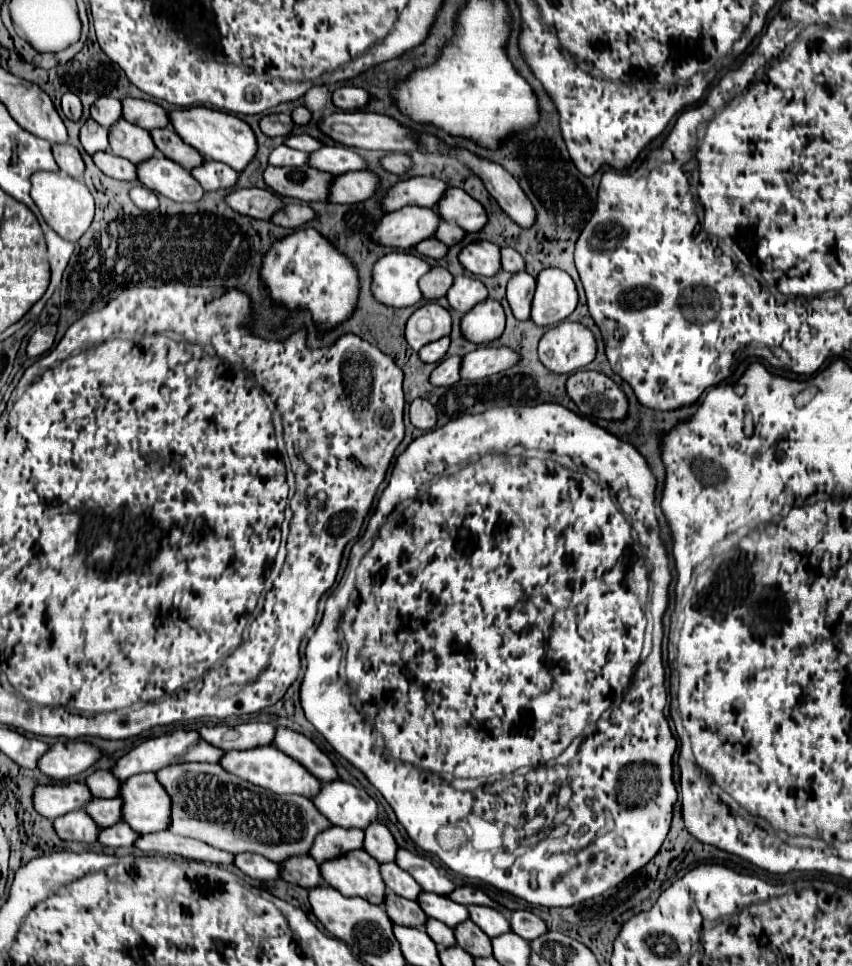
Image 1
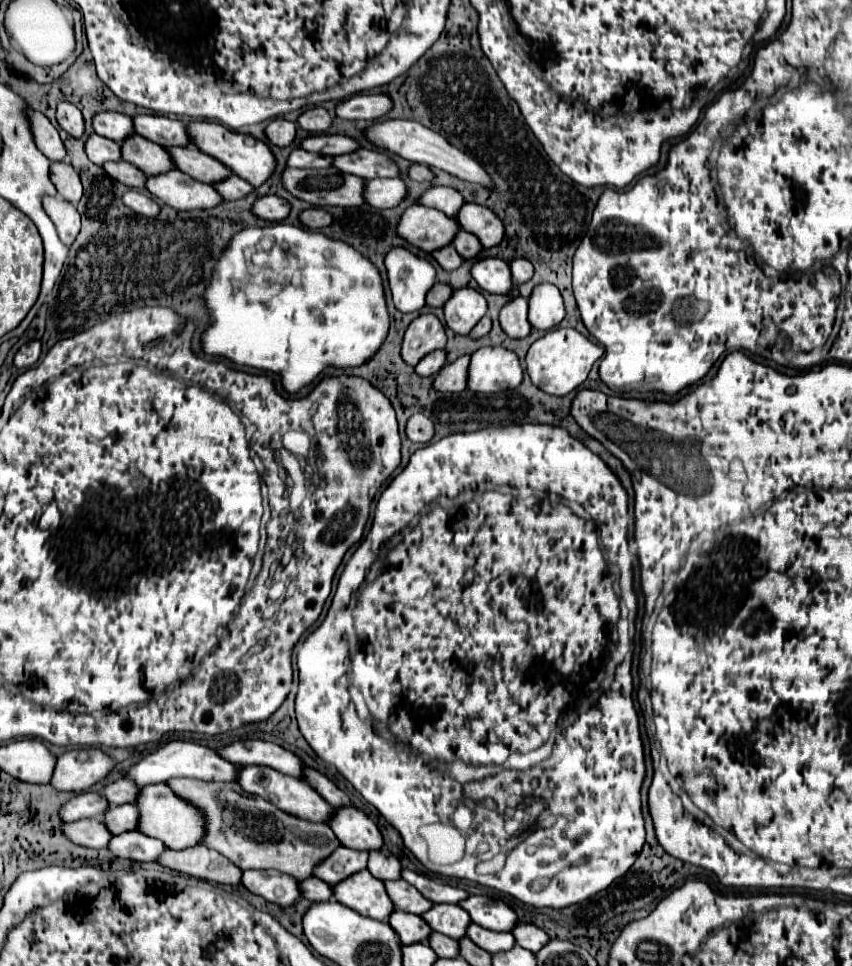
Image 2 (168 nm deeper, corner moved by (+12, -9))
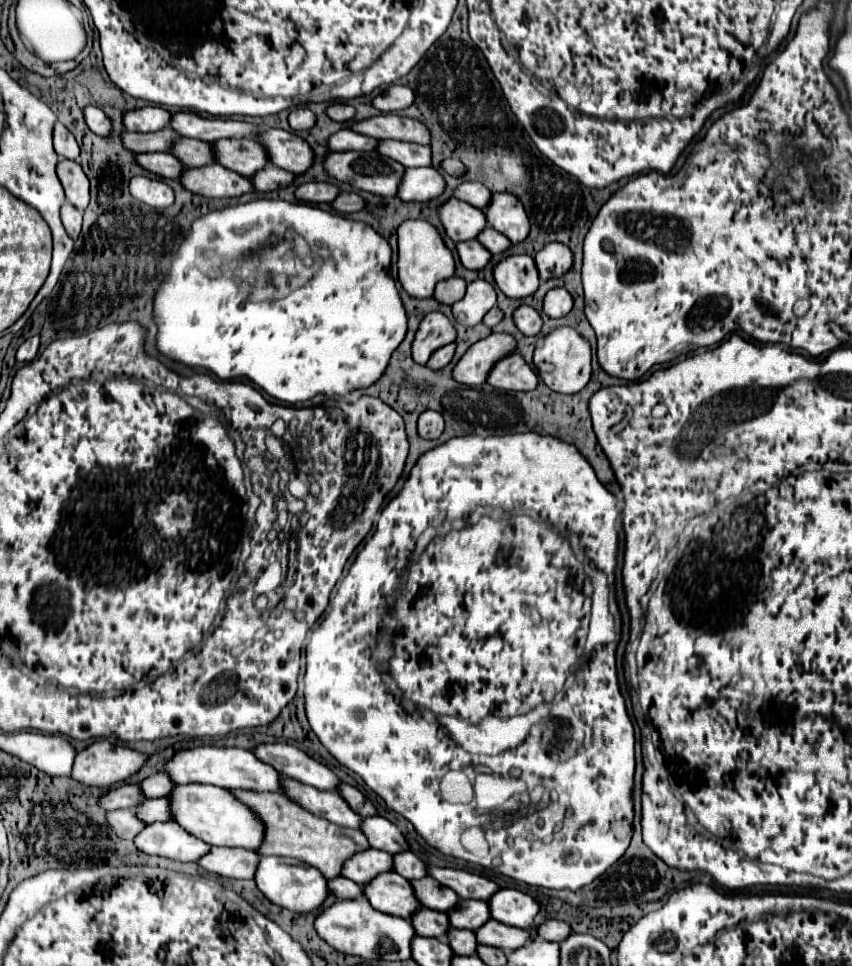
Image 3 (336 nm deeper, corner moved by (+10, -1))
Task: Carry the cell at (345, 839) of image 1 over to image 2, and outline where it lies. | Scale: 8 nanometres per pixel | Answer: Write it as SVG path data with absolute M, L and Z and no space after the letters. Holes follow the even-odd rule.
M340 845L336 847L336 851L332 851L332 855L328 855L328 859L324 859L324 863L316 865L314 875L326 881L328 885L336 885L342 879L350 877L352 873L366 869L366 861L368 861L366 851L352 851L350 847Z

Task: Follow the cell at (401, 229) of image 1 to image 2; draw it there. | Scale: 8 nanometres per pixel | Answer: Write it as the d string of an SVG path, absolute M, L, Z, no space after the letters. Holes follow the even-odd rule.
M422 205L408 207L396 225L396 235L408 245L426 253L448 245L454 233L460 229L454 217L446 217L442 211Z

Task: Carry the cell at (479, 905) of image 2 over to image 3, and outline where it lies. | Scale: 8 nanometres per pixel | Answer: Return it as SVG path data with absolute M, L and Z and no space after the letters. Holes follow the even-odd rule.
M500 889L488 903L492 919L520 929L532 929L534 919L540 911L540 903L518 889Z

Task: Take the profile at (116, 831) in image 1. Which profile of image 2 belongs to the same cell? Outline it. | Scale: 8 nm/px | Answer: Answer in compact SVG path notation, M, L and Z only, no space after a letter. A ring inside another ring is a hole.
M128 831L114 835L108 843L108 851L116 857L126 857L132 861L154 861L162 851L164 843L158 839L150 839L140 831Z

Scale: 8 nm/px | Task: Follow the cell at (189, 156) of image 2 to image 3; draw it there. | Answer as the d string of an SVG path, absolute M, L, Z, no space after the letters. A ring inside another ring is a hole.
M220 139L214 143L214 151L218 163L240 175L252 177L254 173L270 165L268 151L256 139Z

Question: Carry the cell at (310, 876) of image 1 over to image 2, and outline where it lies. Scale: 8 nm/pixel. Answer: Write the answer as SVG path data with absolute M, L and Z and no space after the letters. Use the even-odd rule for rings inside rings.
M308 877L304 881L300 881L300 891L302 897L308 901L328 901L332 899L332 887L324 881L320 881L318 877Z

